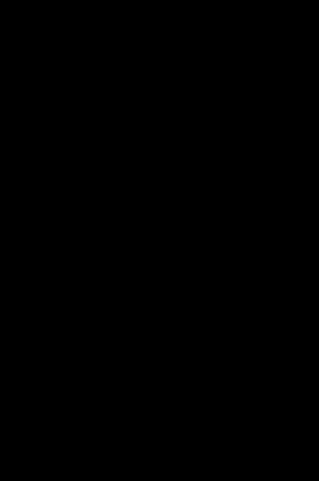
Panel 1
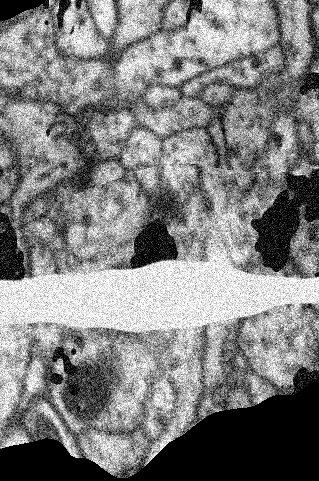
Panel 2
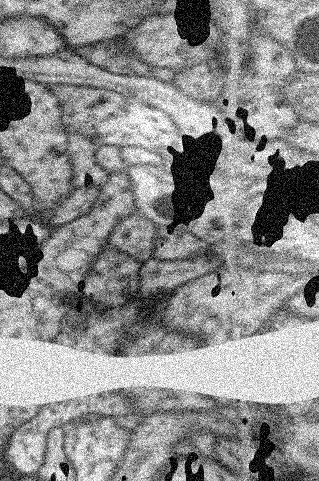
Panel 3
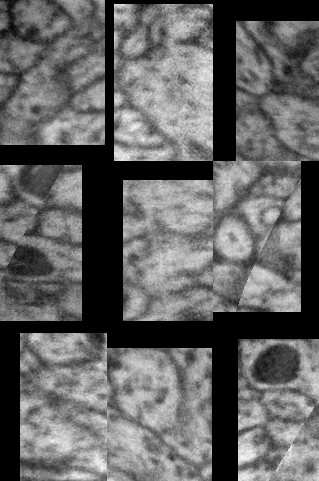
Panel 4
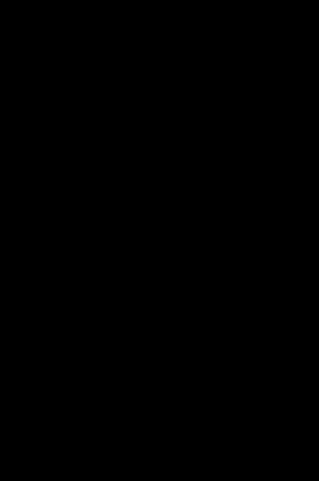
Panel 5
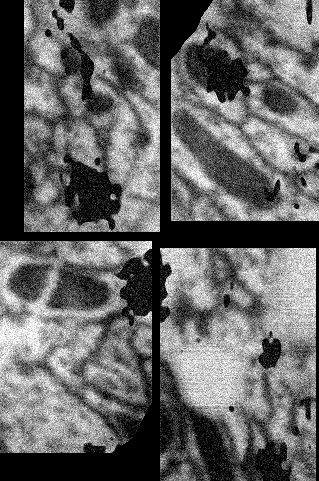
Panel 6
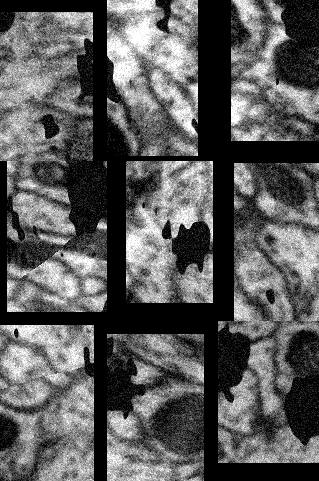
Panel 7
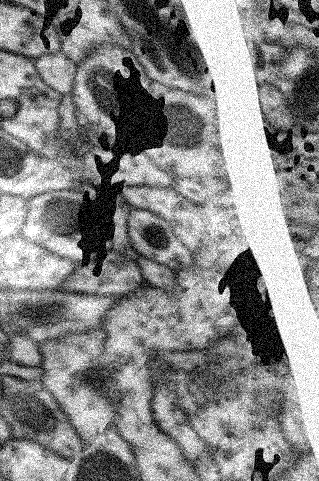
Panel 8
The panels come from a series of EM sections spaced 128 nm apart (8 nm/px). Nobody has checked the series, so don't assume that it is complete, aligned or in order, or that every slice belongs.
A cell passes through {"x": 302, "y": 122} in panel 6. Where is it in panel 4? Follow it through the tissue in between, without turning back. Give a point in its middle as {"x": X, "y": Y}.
{"x": 8, "y": 53}

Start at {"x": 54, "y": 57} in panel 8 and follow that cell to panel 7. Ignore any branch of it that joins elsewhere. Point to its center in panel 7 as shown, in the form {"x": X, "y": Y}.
{"x": 260, "y": 356}

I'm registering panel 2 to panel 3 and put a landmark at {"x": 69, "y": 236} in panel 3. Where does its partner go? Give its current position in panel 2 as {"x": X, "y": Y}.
{"x": 121, "y": 80}

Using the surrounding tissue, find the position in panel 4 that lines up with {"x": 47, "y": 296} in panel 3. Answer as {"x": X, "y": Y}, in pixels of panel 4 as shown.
{"x": 34, "y": 134}

